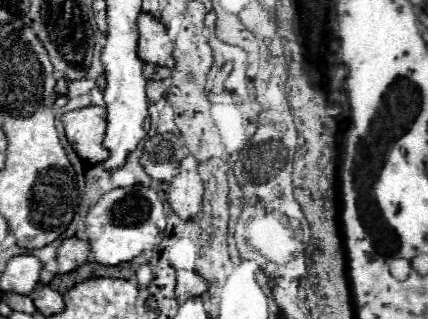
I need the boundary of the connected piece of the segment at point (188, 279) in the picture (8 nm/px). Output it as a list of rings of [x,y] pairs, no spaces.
[[[176,271],[176,279],[178,279],[176,299],[180,303],[184,303],[186,299],[196,297],[196,295],[202,295],[202,293],[208,291],[206,279],[202,275],[198,275],[196,271]]]

